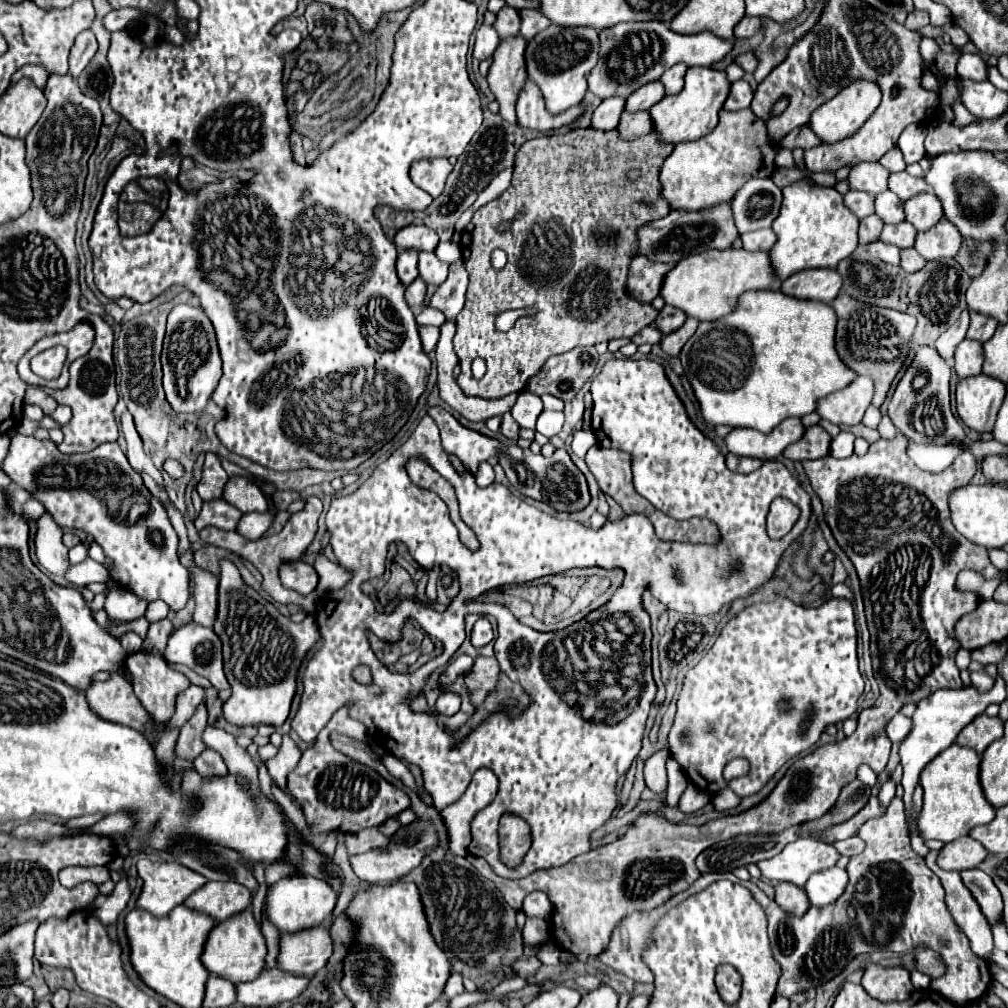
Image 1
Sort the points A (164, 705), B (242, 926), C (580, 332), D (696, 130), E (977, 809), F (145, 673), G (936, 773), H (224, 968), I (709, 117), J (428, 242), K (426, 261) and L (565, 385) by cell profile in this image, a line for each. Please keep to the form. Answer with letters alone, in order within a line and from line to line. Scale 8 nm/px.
A F
B H
C
D I
E G
J
K
L

